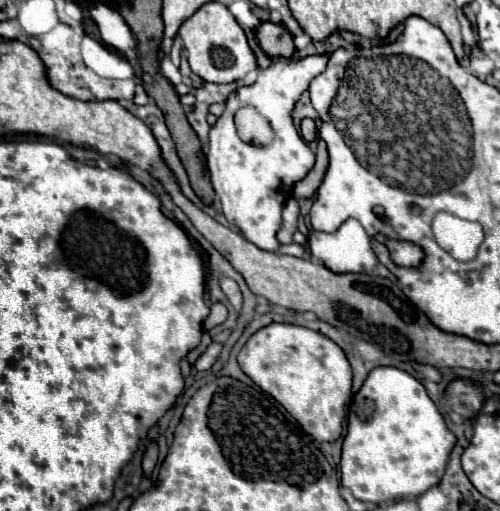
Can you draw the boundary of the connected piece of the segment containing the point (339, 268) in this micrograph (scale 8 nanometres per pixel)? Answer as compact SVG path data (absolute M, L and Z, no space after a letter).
M347 219L337 231L333 233L309 233L309 249L311 255L317 257L329 271L333 273L371 273L375 265L379 263L373 249L371 249L371 237L369 233L357 223L357 219Z

